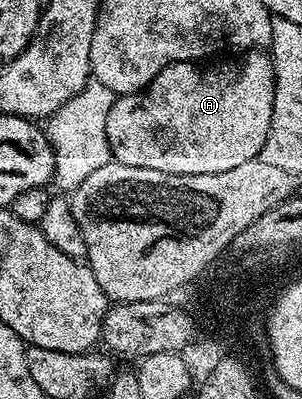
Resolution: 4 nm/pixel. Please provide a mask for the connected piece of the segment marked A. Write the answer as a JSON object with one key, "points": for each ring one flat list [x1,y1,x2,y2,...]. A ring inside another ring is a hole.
{"points":[[251,49,237,56,239,59,234,59,231,63,222,63,219,67,206,67,210,65,199,65,197,62,192,63,173,63,164,69,160,69,160,73,156,73,156,77,146,86,145,91,137,91,134,95,119,95,114,100,112,109,108,109,108,145,113,162,123,163,124,165,136,165,140,169,160,169,160,173,172,173,173,175,203,175,204,173,224,173,224,169,236,169,236,165,244,165,244,161,252,161,259,158,262,153,262,146,268,137,268,129,272,125,272,109,274,108,274,98,276,97,276,73,274,72,273,58,265,50]]}

